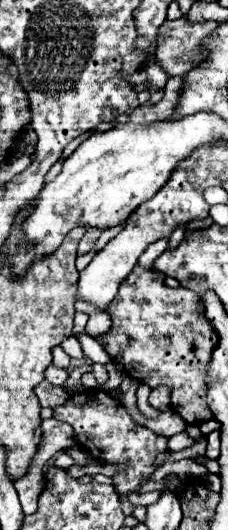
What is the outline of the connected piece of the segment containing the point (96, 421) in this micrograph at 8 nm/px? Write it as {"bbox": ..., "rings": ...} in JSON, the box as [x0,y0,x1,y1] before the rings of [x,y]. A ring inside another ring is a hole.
{"bbox":[54,389,168,495],"rings":[[[86,389],[82,393],[70,395],[70,399],[54,409],[54,417],[58,421],[64,421],[74,427],[76,439],[80,441],[80,447],[88,451],[92,459],[106,461],[112,465],[126,463],[126,469],[116,473],[112,477],[112,485],[120,495],[138,493],[140,485],[150,479],[150,475],[156,471],[156,457],[158,453],[168,451],[168,439],[162,435],[156,435],[154,431],[138,425],[124,409],[120,401],[116,401],[110,393],[104,389]]]}

